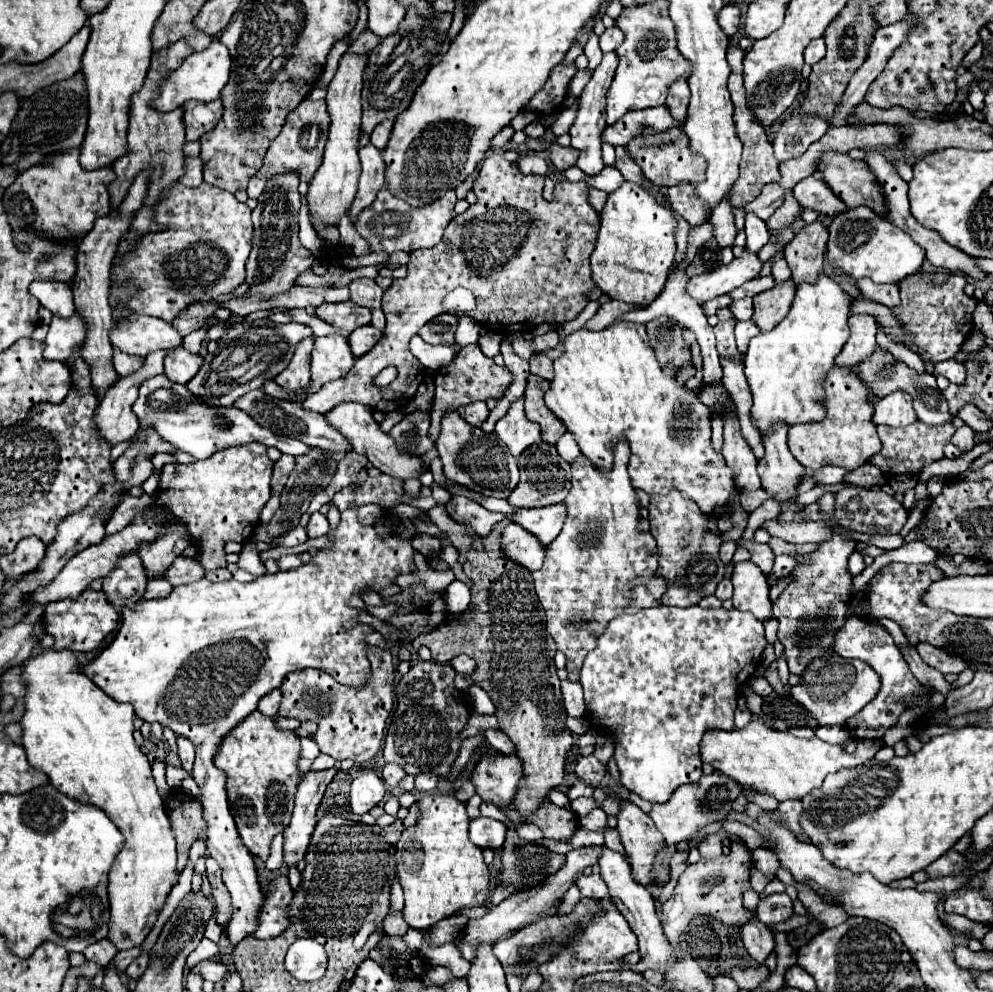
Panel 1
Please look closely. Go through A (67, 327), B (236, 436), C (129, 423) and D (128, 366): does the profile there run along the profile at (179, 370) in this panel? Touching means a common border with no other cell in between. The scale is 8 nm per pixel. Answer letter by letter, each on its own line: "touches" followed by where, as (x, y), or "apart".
A: apart
B: touches (172, 380)
C: touches (163, 362)
D: apart

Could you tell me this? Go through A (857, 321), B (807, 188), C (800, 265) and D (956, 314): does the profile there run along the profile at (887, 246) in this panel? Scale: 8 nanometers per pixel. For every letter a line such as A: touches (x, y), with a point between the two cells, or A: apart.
A: apart
B: touches (840, 213)
C: touches (826, 245)
D: touches (905, 277)

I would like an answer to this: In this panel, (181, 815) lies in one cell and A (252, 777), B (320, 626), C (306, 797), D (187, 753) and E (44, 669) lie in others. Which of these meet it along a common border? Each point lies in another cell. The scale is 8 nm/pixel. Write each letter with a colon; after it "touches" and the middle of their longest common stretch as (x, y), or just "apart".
A: apart
B: touches (202, 815)
C: apart
D: apart
E: touches (173, 835)

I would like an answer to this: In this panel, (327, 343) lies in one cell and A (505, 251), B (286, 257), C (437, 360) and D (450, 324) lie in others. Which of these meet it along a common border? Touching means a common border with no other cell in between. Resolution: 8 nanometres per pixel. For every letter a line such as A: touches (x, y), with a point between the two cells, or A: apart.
A: touches (335, 379)
B: apart
C: apart
D: apart

